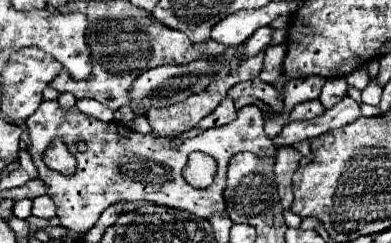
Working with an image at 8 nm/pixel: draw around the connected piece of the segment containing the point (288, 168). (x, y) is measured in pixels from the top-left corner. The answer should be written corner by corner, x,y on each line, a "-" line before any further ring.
281,147
277,149
277,161
275,161
275,177
277,177
277,191
281,197
283,209
291,209
293,205
293,189
291,189
291,177
299,167
301,153
295,147

